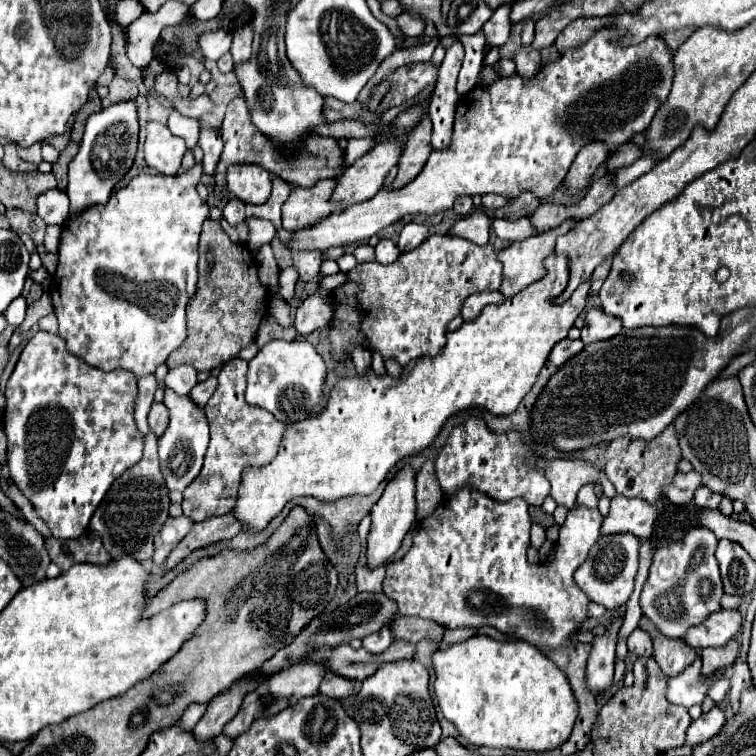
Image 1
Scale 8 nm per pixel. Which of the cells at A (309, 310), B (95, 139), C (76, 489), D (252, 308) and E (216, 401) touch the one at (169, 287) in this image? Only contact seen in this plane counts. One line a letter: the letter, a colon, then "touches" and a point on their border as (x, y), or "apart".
A: apart
B: touches (93, 204)
C: touches (92, 365)
D: touches (193, 294)
E: apart

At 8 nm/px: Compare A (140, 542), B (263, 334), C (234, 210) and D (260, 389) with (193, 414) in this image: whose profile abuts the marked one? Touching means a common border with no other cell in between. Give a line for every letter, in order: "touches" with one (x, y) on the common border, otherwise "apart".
A: touches (162, 473)
B: apart
C: apart
D: apart

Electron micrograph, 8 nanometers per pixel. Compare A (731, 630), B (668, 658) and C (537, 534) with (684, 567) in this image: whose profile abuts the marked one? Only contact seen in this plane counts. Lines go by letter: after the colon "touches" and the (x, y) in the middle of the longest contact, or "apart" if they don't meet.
A: touches (699, 622)
B: touches (667, 635)
C: apart

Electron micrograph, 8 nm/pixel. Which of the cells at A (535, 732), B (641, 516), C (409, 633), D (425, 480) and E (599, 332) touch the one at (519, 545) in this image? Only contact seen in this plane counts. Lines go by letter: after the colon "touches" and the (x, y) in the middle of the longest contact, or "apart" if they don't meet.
A: touches (531, 643)
B: touches (600, 525)
C: touches (424, 618)
D: touches (432, 509)
E: apart

